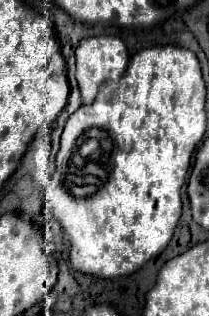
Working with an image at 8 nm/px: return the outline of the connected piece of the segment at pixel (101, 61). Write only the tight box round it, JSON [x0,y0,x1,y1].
[75,36,127,104]

